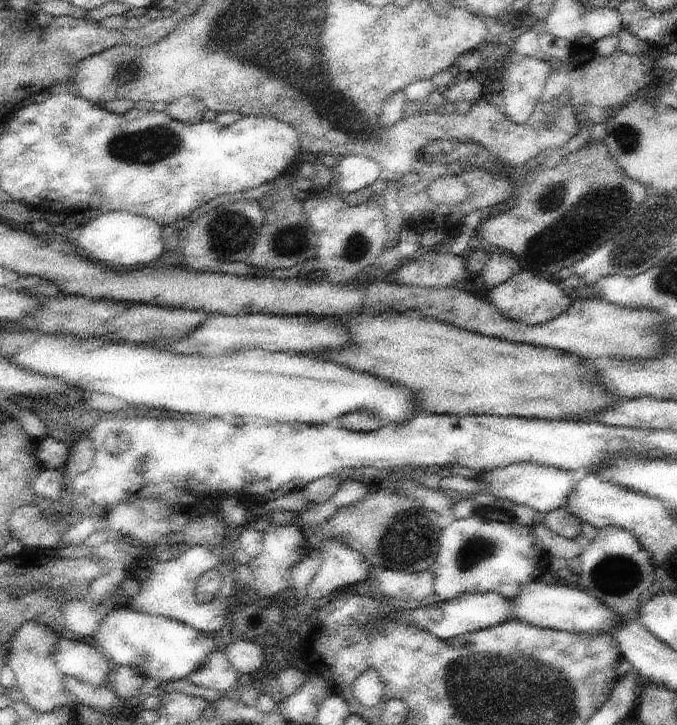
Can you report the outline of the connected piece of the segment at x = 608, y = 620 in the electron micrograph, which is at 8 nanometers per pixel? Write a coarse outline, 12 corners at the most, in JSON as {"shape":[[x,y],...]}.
{"shape":[[539,580],[512,602],[512,620],[588,634],[616,628],[584,589]]}

